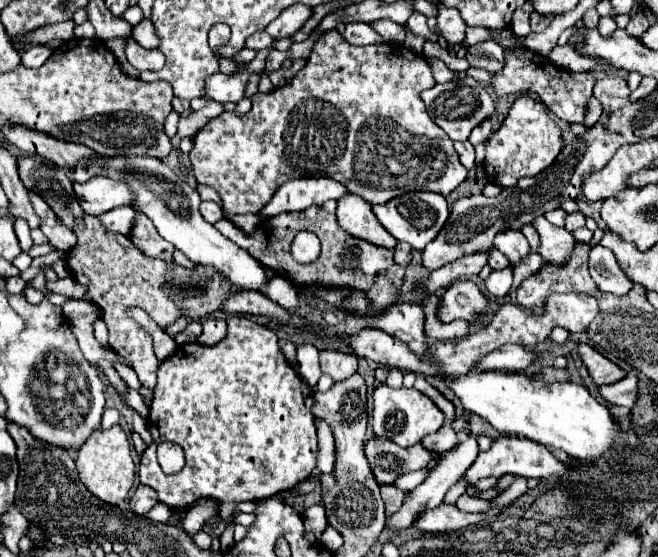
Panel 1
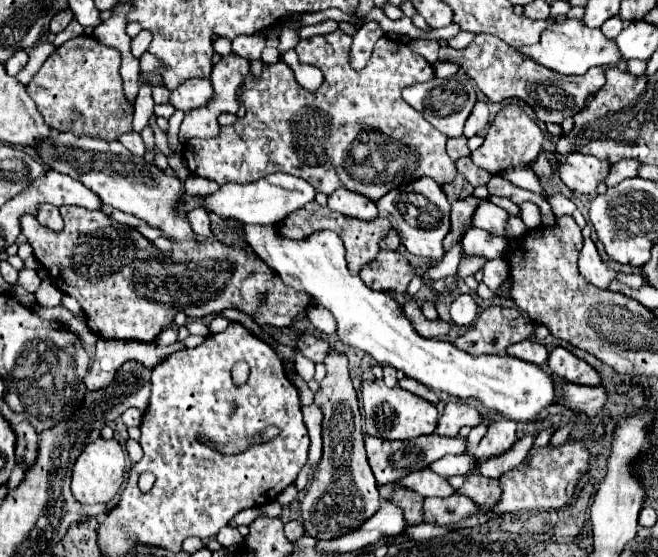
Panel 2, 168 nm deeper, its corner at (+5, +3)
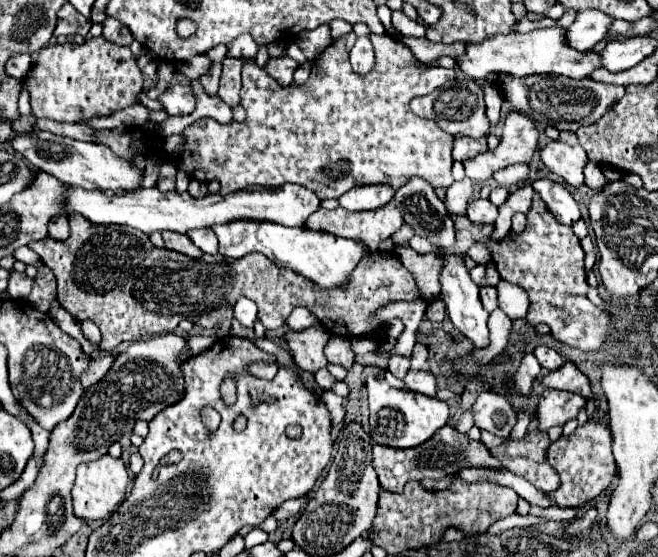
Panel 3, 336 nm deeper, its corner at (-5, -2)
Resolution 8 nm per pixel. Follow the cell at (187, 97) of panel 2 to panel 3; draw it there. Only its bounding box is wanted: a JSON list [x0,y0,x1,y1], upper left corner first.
[159,85,197,115]

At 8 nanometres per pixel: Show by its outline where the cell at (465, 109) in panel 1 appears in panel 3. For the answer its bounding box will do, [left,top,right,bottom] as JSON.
[411,73,489,137]

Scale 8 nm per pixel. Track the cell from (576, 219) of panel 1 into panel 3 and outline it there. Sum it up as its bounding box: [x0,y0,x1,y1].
[533,179,581,225]

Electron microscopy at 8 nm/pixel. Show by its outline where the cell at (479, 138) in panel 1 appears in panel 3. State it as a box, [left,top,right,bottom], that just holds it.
[485,75,503,127]

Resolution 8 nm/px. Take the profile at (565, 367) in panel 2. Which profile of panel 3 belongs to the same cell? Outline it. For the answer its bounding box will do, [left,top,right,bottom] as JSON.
[543,361,593,399]

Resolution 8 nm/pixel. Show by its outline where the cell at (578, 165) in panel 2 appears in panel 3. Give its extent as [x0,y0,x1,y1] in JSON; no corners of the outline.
[541,141,589,189]

